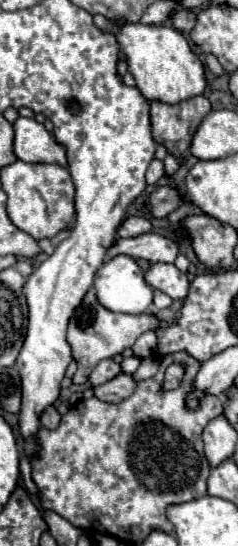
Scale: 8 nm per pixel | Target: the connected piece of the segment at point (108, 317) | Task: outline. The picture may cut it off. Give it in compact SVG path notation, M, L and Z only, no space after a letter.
M91 288L83 302L77 306L75 314L69 320L69 328L67 328L67 342L71 346L73 352L73 360L77 362L77 372L73 376L73 384L85 384L89 372L105 358L113 358L115 354L121 354L125 348L131 348L133 342L149 332L149 330L157 330L163 322L155 316L155 314L115 314L107 308L103 308L99 304L99 300L95 298L95 288Z

